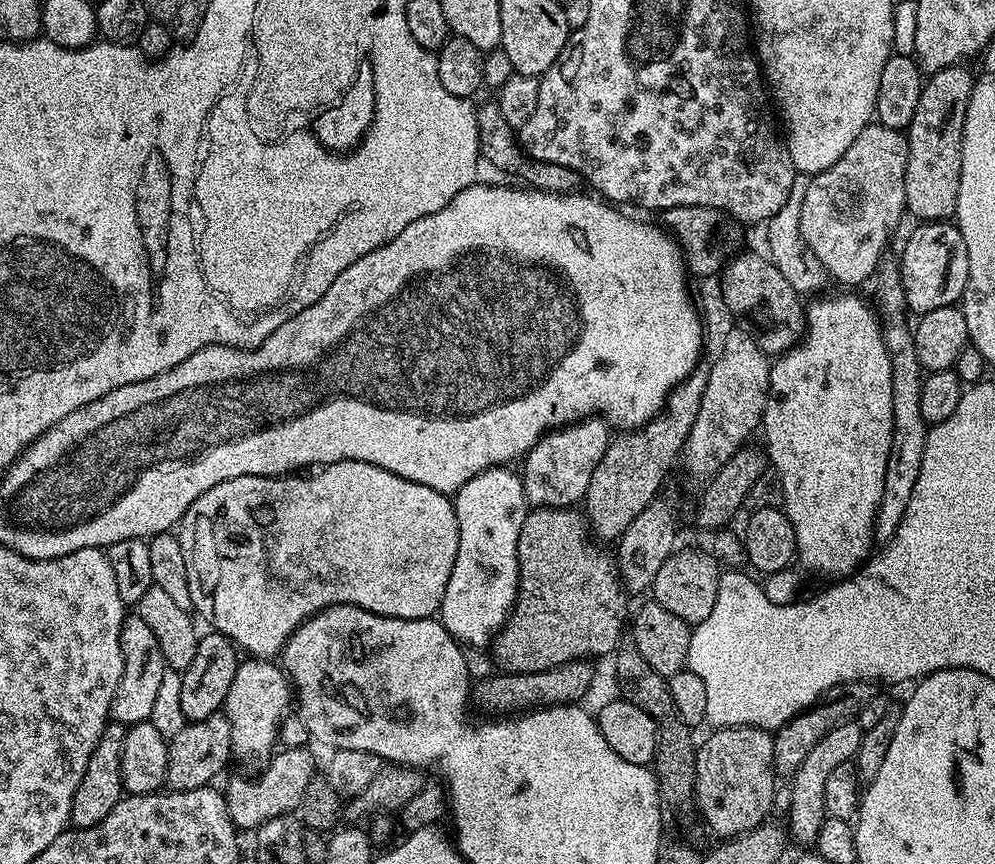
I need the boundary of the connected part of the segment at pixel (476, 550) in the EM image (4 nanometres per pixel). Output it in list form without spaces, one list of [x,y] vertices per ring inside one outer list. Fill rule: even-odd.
[[[508,466],[487,468],[454,493],[458,518],[458,554],[454,558],[454,570],[450,570],[450,582],[446,582],[446,594],[442,594],[438,619],[455,640],[469,648],[487,649],[491,645],[500,627],[508,621],[520,589],[518,538],[522,534],[522,522],[528,517],[530,505],[524,497],[523,479],[517,473],[515,476],[512,470]]]

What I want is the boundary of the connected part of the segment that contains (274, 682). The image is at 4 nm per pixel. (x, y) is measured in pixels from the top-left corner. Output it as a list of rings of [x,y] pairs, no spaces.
[[[268,658],[245,659],[234,674],[230,694],[226,694],[222,712],[232,727],[232,754],[237,761],[267,761],[280,739],[280,723],[289,715],[288,703],[293,703],[294,692],[289,677],[272,664],[275,663]]]

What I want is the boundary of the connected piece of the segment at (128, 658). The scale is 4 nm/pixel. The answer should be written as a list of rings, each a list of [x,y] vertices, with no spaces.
[[[135,614],[125,615],[120,635],[124,669],[122,678],[118,682],[118,690],[112,699],[111,719],[115,723],[131,726],[140,724],[150,718],[150,710],[154,710],[158,685],[162,683],[162,674],[166,670],[162,650],[158,650],[158,638],[150,631],[150,626],[142,622],[142,618]]]

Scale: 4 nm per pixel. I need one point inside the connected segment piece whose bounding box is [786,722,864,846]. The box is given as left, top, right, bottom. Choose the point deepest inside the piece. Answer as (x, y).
(808, 785)

